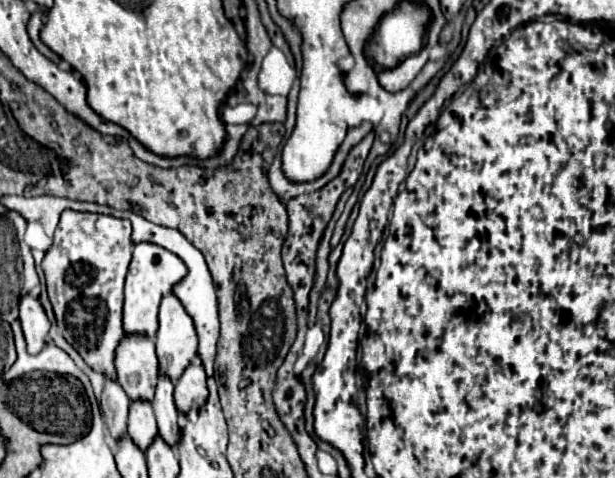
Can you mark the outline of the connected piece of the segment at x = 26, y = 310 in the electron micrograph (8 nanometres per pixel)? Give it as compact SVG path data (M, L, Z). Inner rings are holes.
M25 295L19 307L21 307L19 321L21 321L23 337L27 343L27 351L31 355L37 355L47 343L47 333L49 333L51 323L37 299L31 299L29 295Z

